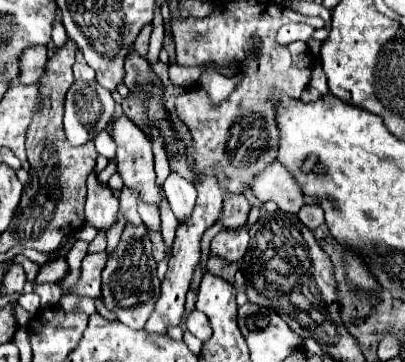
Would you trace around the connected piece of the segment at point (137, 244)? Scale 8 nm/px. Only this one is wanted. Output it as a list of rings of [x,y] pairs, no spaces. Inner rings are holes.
[[[127,225],[123,229],[121,241],[113,255],[107,259],[107,265],[103,269],[103,281],[101,281],[101,297],[105,307],[117,315],[121,323],[125,323],[131,329],[143,329],[147,319],[153,313],[155,301],[159,299],[159,277],[155,273],[157,263],[151,253],[151,241],[147,237],[145,225],[131,227]]]

